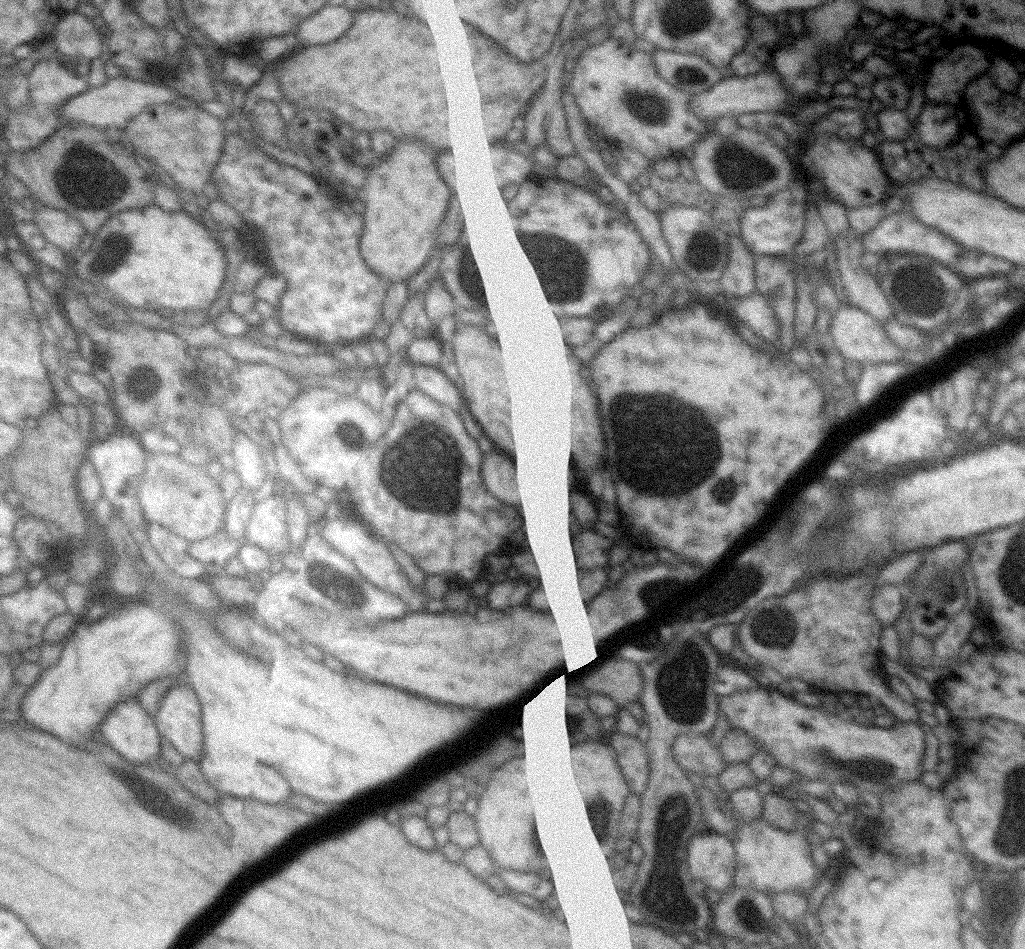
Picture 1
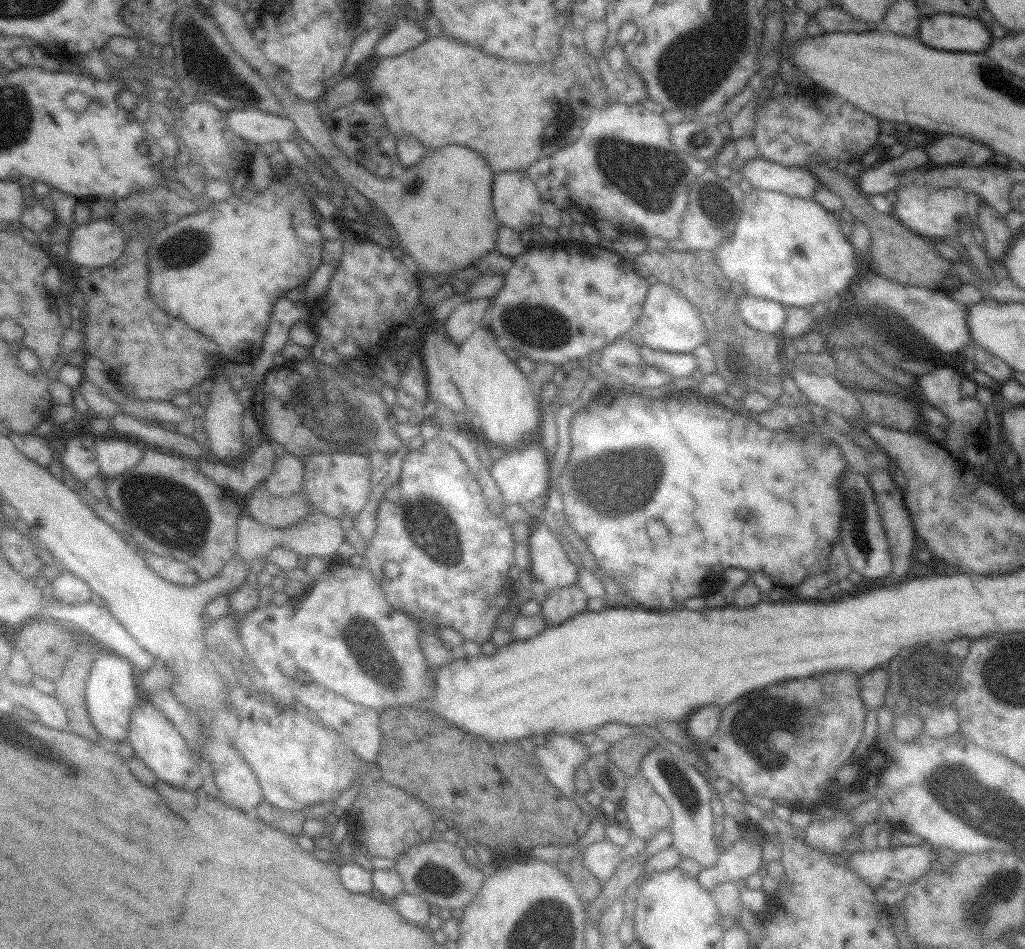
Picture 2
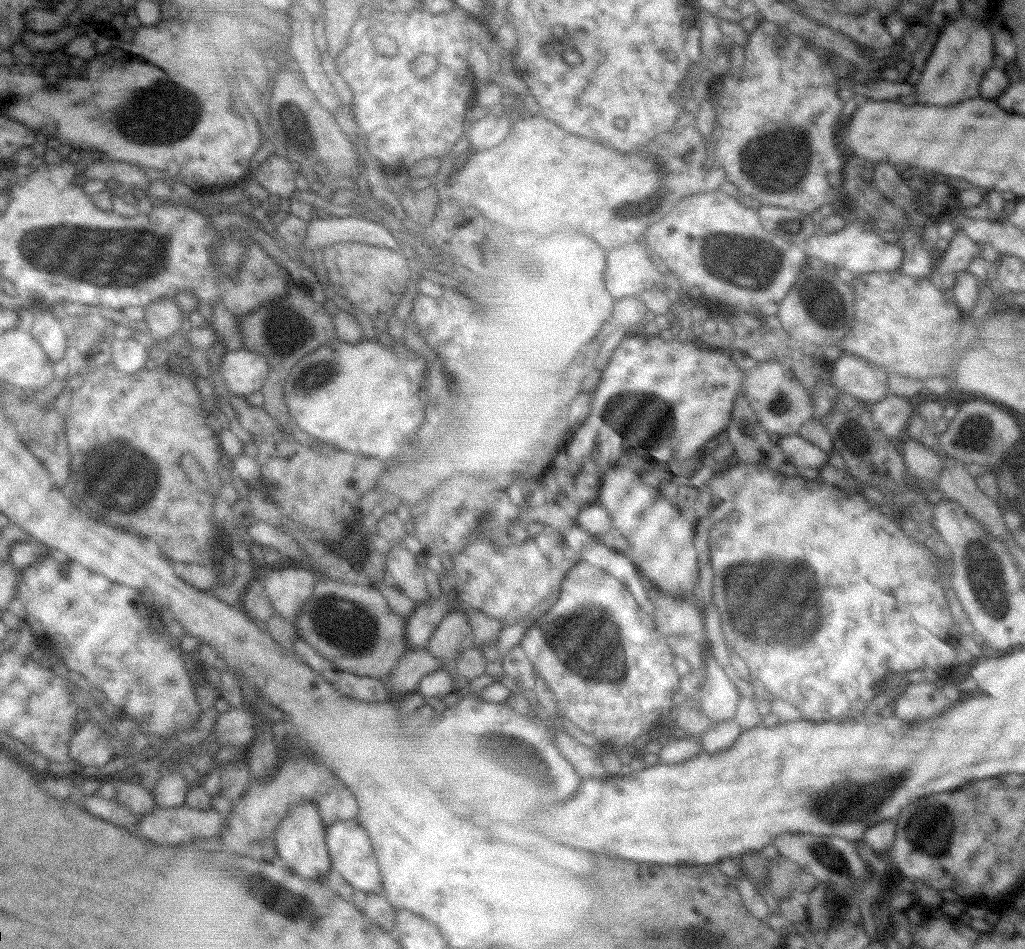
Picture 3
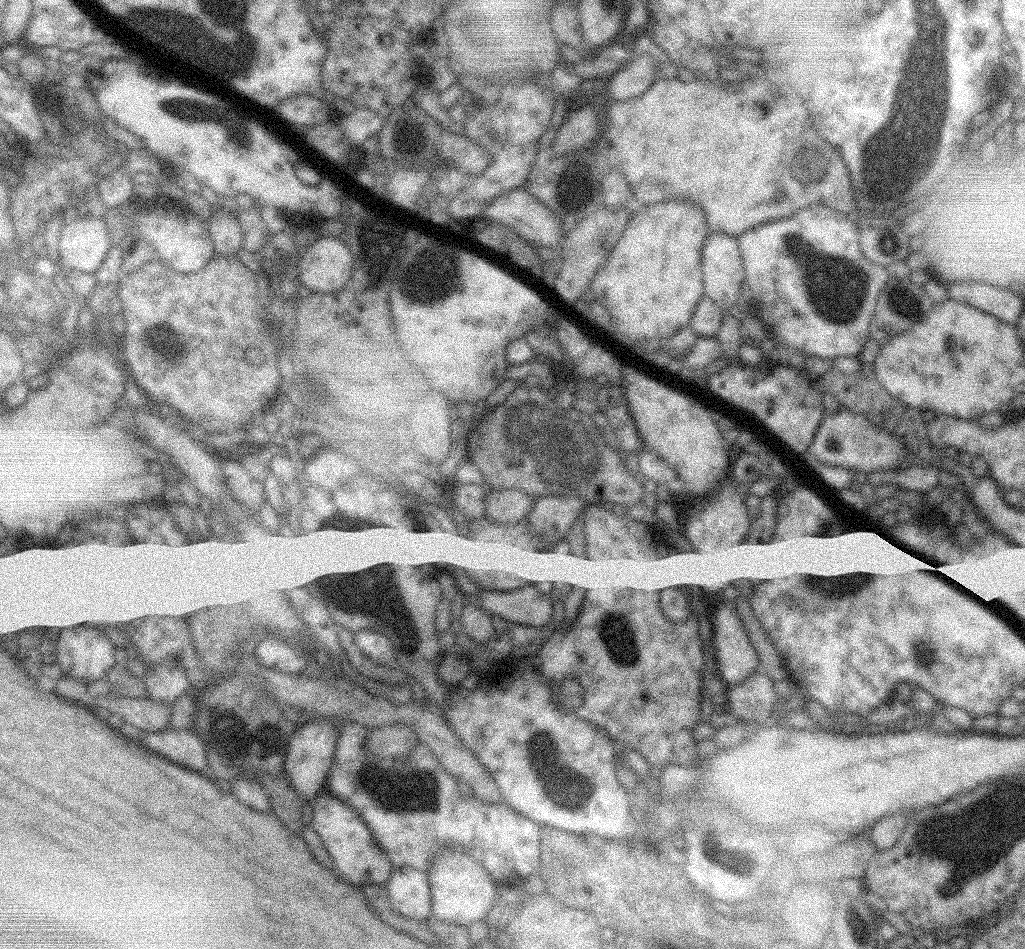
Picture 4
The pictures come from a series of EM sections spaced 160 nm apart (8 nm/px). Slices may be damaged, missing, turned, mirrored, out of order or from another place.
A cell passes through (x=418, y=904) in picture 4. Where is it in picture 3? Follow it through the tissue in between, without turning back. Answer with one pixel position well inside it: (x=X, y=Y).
(x=421, y=939)

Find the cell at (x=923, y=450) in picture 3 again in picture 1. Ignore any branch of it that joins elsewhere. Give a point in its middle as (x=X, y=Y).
(x=856, y=334)

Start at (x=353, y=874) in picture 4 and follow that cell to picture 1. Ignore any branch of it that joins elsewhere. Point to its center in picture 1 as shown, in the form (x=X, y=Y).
(x=179, y=721)

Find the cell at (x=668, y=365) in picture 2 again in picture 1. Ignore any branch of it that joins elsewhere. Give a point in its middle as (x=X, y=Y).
(x=755, y=312)

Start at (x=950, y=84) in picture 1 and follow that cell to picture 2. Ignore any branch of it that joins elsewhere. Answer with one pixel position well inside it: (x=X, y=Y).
(x=945, y=151)

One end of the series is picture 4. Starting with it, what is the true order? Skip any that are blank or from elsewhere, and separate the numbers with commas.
4, 2, 3, 1

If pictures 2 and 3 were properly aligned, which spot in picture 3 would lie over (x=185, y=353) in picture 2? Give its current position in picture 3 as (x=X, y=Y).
(x=351, y=470)

